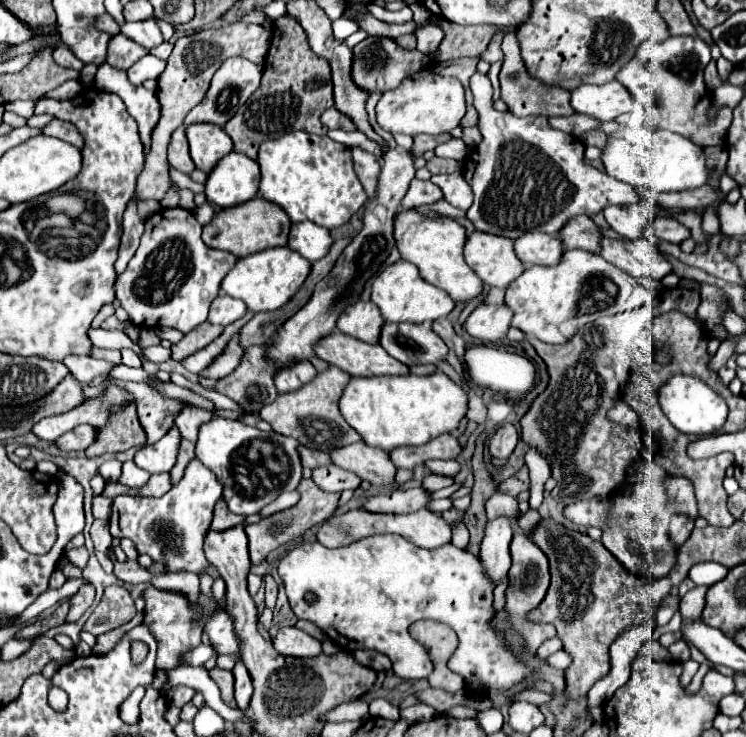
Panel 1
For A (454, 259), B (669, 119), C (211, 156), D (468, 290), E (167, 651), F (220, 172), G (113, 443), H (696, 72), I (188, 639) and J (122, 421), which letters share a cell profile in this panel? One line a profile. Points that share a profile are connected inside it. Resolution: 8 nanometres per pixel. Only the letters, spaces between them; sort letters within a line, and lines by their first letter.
A D
B H
C
E I
F
G J

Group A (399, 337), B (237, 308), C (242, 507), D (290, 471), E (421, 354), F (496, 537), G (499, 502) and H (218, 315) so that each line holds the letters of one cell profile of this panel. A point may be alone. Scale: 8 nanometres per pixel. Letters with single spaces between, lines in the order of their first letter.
A E
B H
C D
F
G

